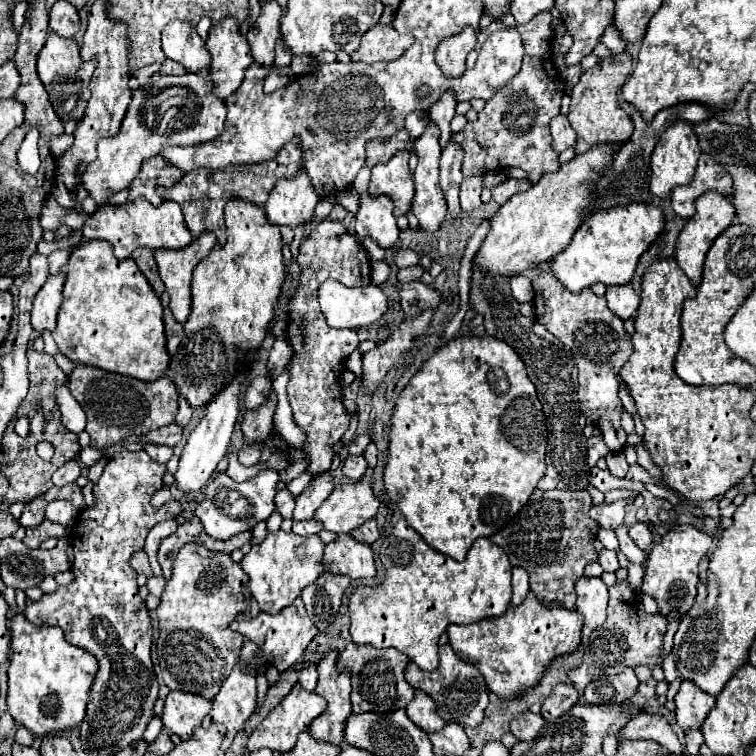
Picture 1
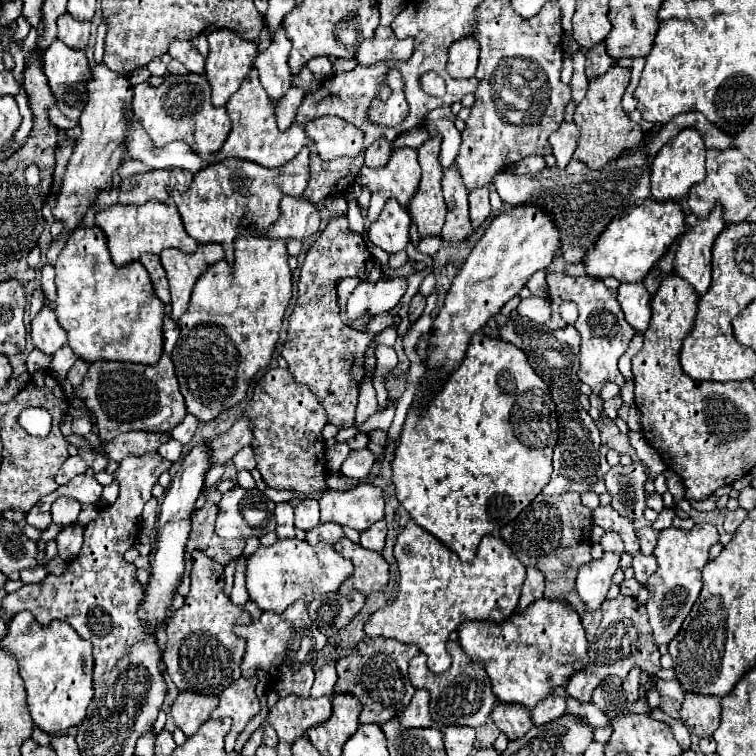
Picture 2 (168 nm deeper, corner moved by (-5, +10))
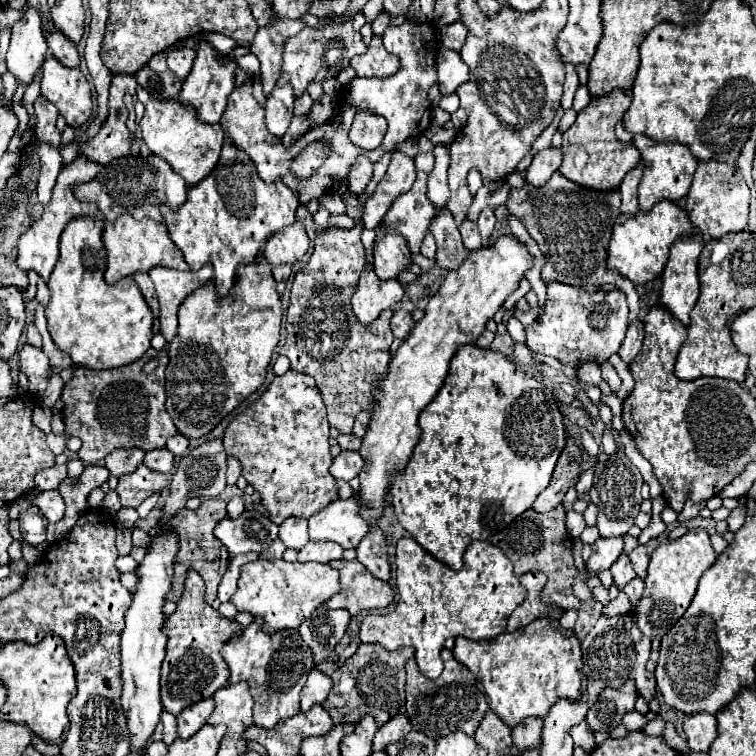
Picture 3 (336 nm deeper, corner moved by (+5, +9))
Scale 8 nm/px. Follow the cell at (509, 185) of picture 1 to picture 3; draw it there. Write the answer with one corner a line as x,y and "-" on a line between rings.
554,173
550,181
536,189
532,185
524,185
522,189
512,189
508,203
508,211
516,215
532,235
532,239
538,243
540,251
546,257
546,263
542,267
542,281
558,281
582,289
600,287
600,285
614,285
616,289
624,291
628,295
628,301
632,305
632,313
636,321
638,317
638,293
626,277
622,277
618,271
608,269
608,243
612,237
614,221
618,219
620,211
620,193
618,189
612,193
592,193
590,189
580,189
580,185
572,185
566,177
560,177
560,173

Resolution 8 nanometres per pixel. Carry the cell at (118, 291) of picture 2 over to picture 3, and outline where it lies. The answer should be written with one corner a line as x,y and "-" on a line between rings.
94,217
72,219
60,237
60,259
48,281
52,297
46,317
52,341
70,355
74,365
92,369
128,365
148,351
152,339
152,311
140,289
134,283
108,285
104,281
108,255
102,233
104,221

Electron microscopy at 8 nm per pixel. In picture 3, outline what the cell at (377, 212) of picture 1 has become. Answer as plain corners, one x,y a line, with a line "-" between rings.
376,227
374,243
374,273
382,279
398,279
398,275
408,269
412,263
412,253
406,245
406,239
394,229

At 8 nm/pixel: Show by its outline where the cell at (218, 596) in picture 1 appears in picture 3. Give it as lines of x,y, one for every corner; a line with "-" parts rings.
188,571
186,589
176,605
176,611
164,621
162,633
168,637
166,659
162,665
162,707
178,717
186,707
196,701
212,697
228,681
228,665
220,657
220,649
236,635
242,633
242,625
220,615
204,603
204,581
196,571

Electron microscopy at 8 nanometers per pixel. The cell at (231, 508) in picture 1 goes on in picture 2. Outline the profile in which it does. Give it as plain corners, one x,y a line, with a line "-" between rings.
236,484
232,490
222,494
216,518
216,534
220,538
260,538
262,532
274,528
274,502
258,488
246,490

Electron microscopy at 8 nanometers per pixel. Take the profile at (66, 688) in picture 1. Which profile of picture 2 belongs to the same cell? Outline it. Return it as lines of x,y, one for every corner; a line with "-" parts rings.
18,612
8,622
8,632
2,644
16,656
20,676
28,694
28,710
34,724
48,734
64,734
70,726
84,720
86,708
94,696
92,686
92,644
80,638
68,624
54,620
42,626
30,612

